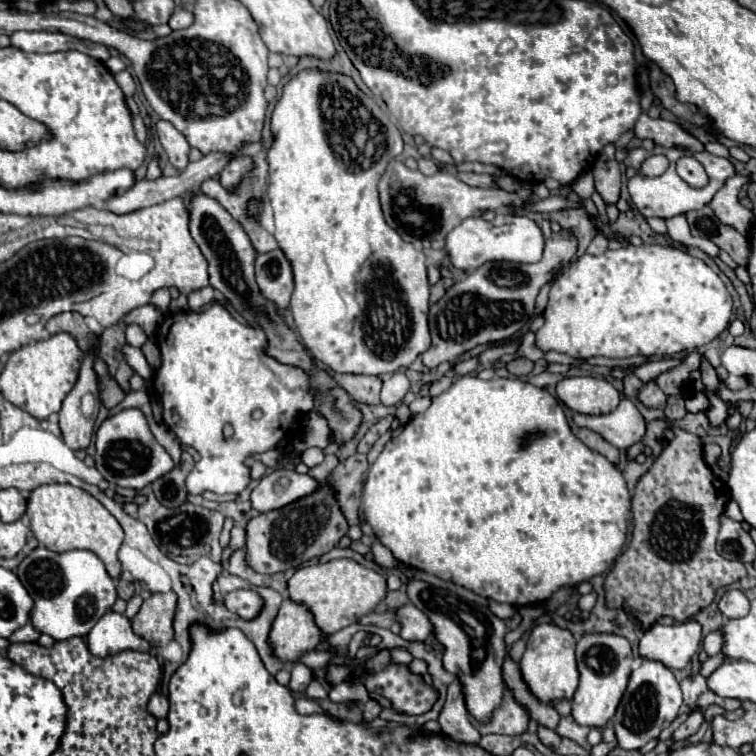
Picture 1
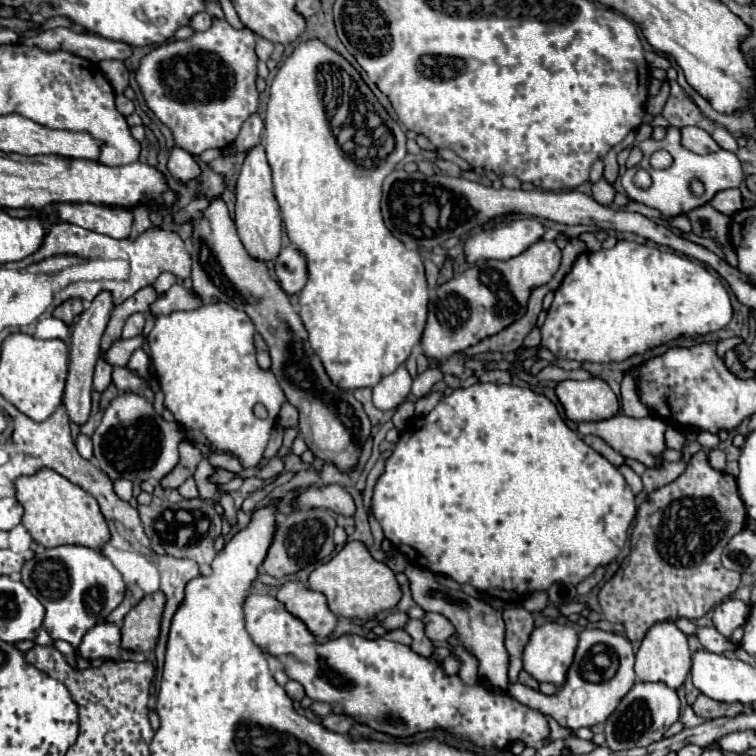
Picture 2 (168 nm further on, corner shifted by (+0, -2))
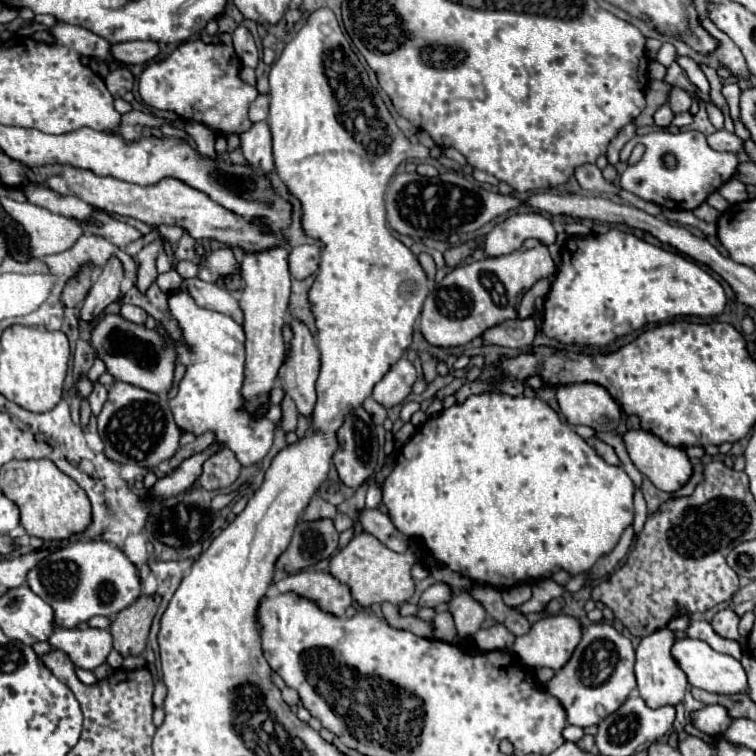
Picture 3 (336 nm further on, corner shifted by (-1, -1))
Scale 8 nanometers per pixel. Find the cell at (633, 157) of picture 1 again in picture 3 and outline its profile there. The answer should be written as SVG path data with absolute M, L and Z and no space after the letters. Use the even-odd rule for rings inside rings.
M655 130L651 134L635 136L633 144L635 142L641 142L645 146L645 154L637 164L627 166L627 170L621 174L621 188L669 210L677 210L683 206L685 210L695 210L699 204L707 200L711 192L715 192L719 186L723 186L723 182L733 178L735 168L739 164L733 152L711 150L711 146L705 140L705 134L701 132L687 130L681 134L669 134ZM667 154L675 156L675 168L665 166L663 156Z

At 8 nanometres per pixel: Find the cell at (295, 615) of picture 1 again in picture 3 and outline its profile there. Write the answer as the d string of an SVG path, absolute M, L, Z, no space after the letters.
M321 570L289 574L287 578L275 582L275 586L279 592L295 592L299 596L305 596L335 616L343 616L347 606L353 604L351 588L333 578L329 572Z

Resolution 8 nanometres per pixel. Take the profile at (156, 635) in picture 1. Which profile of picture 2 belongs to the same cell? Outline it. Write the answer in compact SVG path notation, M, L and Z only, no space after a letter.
M156 591L152 595L146 595L136 607L130 609L122 623L122 647L142 653L156 647L164 603L166 595L162 591Z

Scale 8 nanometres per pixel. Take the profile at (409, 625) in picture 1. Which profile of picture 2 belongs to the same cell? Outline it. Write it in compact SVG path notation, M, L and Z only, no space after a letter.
M426 613L422 621L424 621L424 633L430 641L446 641L448 637L454 635L452 623L440 613Z

